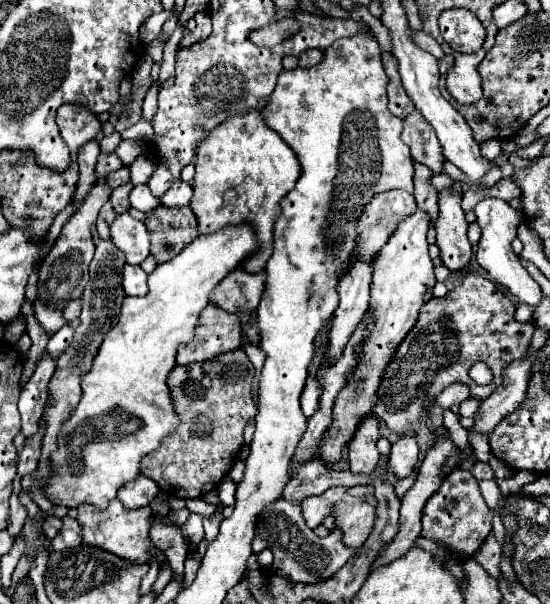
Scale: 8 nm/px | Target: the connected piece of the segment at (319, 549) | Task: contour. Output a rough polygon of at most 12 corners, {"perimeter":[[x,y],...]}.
{"perimeter":[[279,497],[257,533],[273,571],[295,583],[323,583],[355,553],[337,527],[317,537],[301,505]]}

